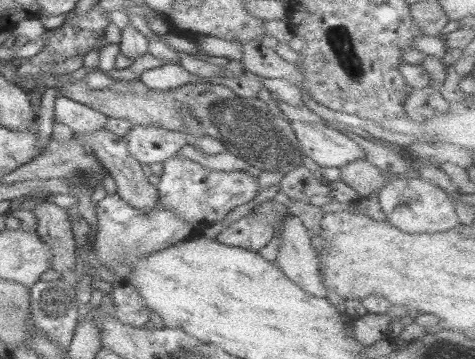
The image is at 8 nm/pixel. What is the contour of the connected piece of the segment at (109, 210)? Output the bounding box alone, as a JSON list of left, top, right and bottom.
[95,194,204,279]

